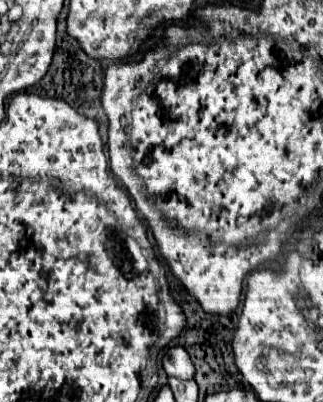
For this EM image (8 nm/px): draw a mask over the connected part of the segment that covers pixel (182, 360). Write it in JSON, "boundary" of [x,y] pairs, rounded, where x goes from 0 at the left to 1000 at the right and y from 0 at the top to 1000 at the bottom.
{"boundary":[[[560,861],[523,866],[523,876],[505,891],[505,920],[517,925],[517,935],[542,935],[560,945],[585,945],[604,930],[598,900],[591,900],[585,881],[573,876],[573,866],[560,866]]]}

